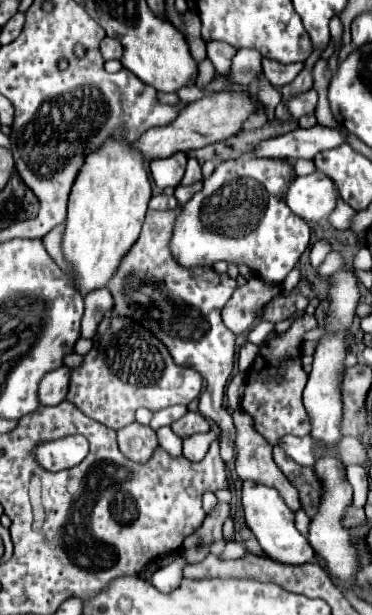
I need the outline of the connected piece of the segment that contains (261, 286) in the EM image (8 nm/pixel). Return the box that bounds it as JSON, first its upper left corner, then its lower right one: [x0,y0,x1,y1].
[223,276,283,336]

